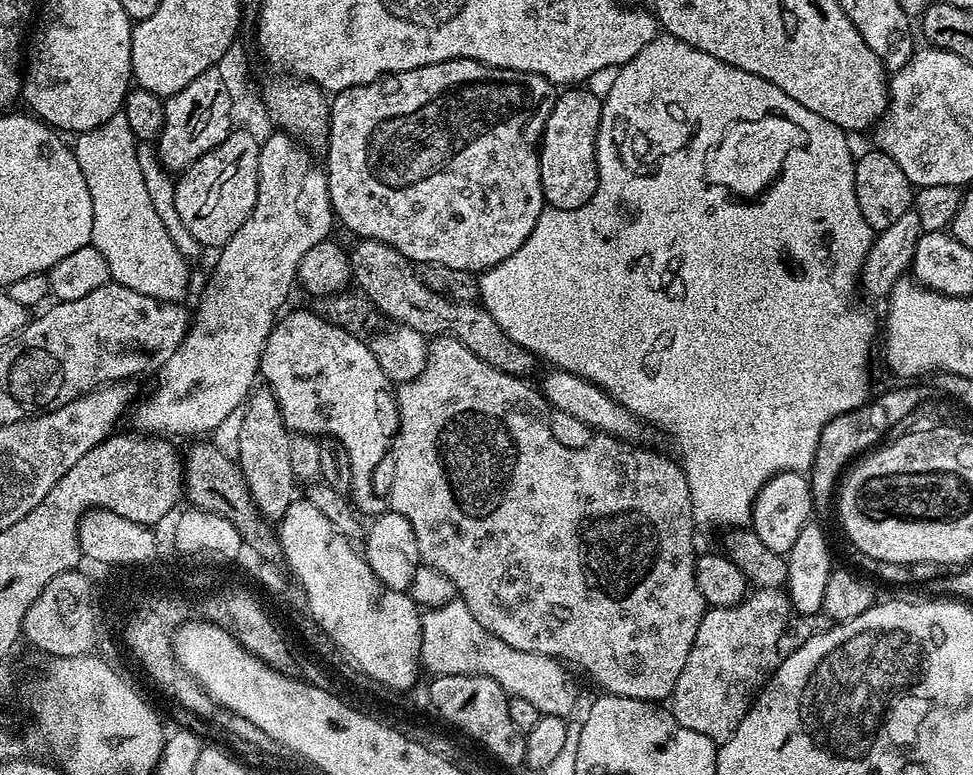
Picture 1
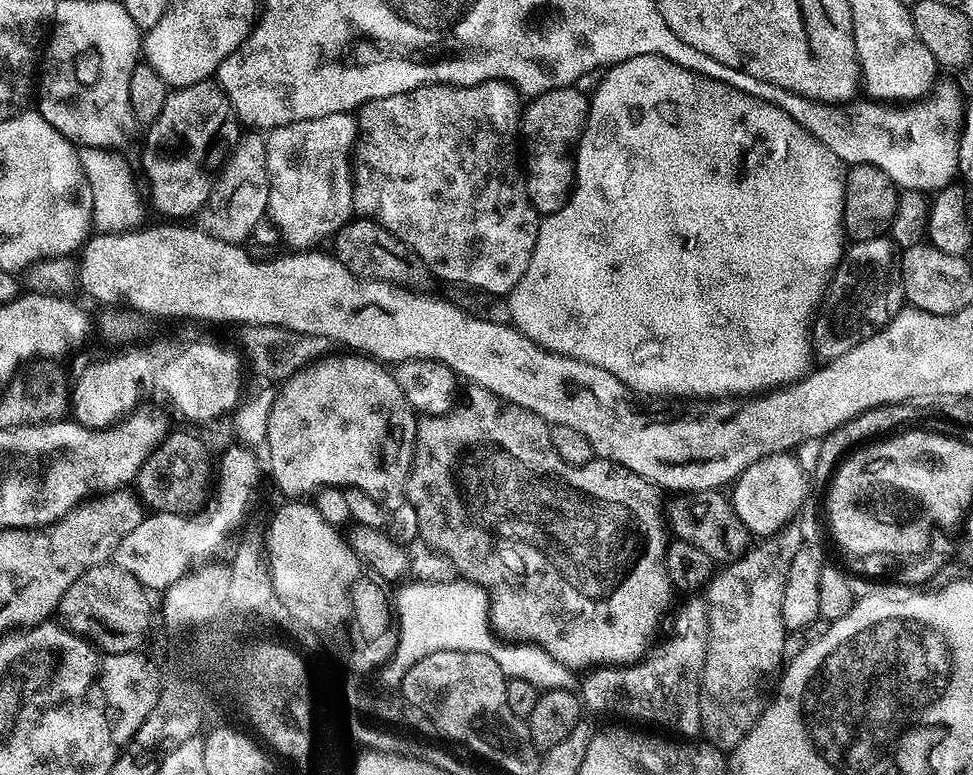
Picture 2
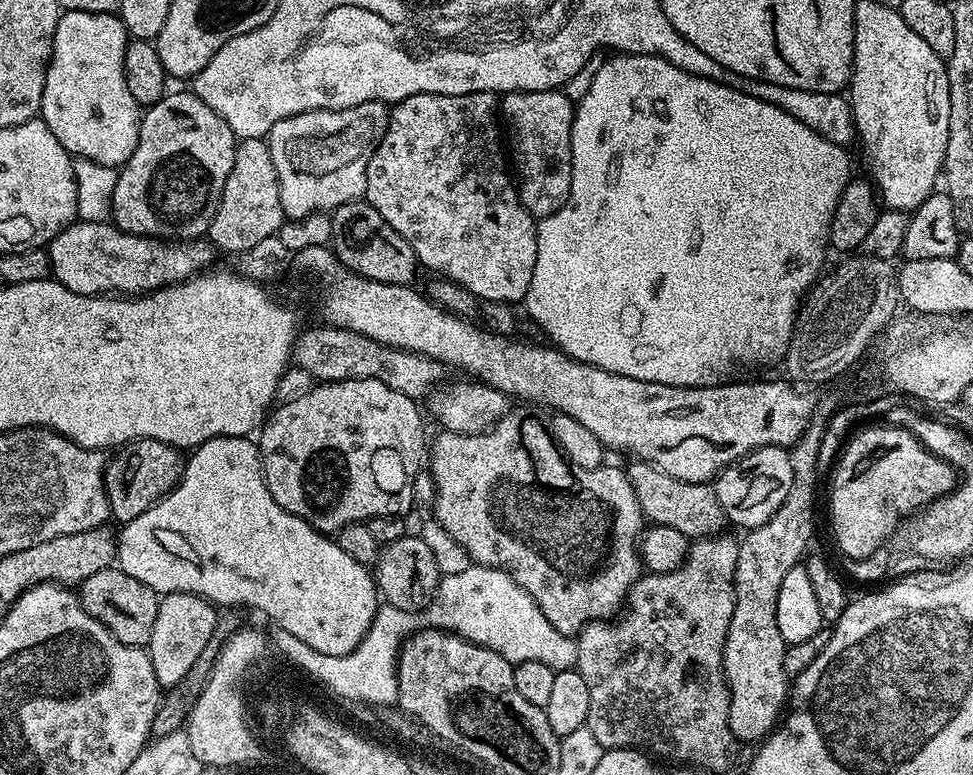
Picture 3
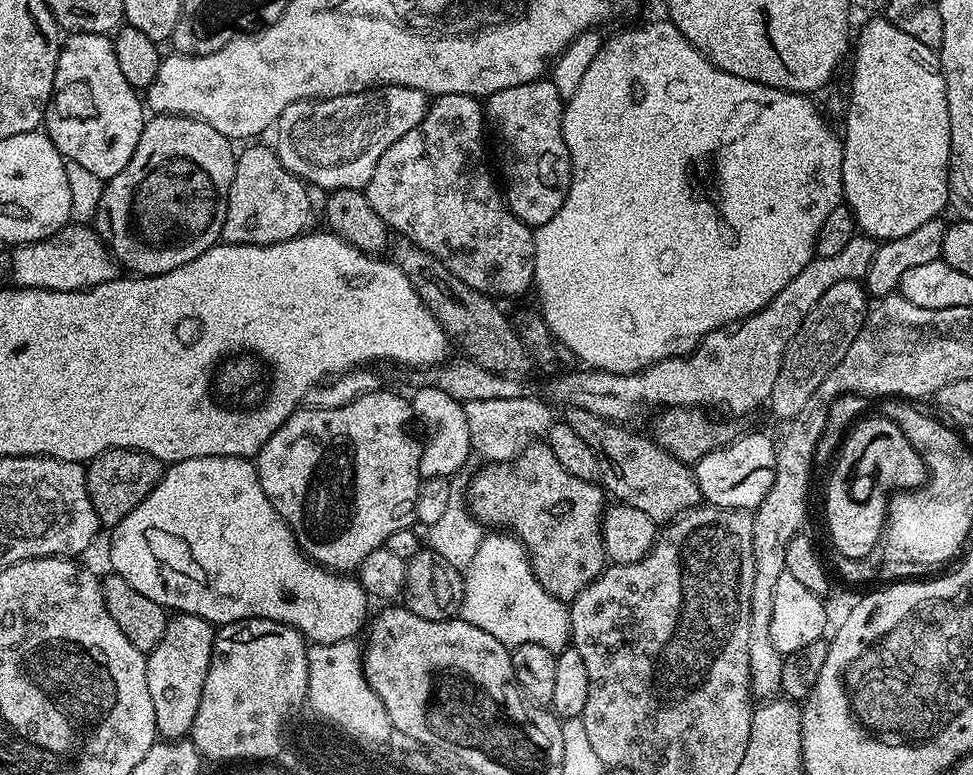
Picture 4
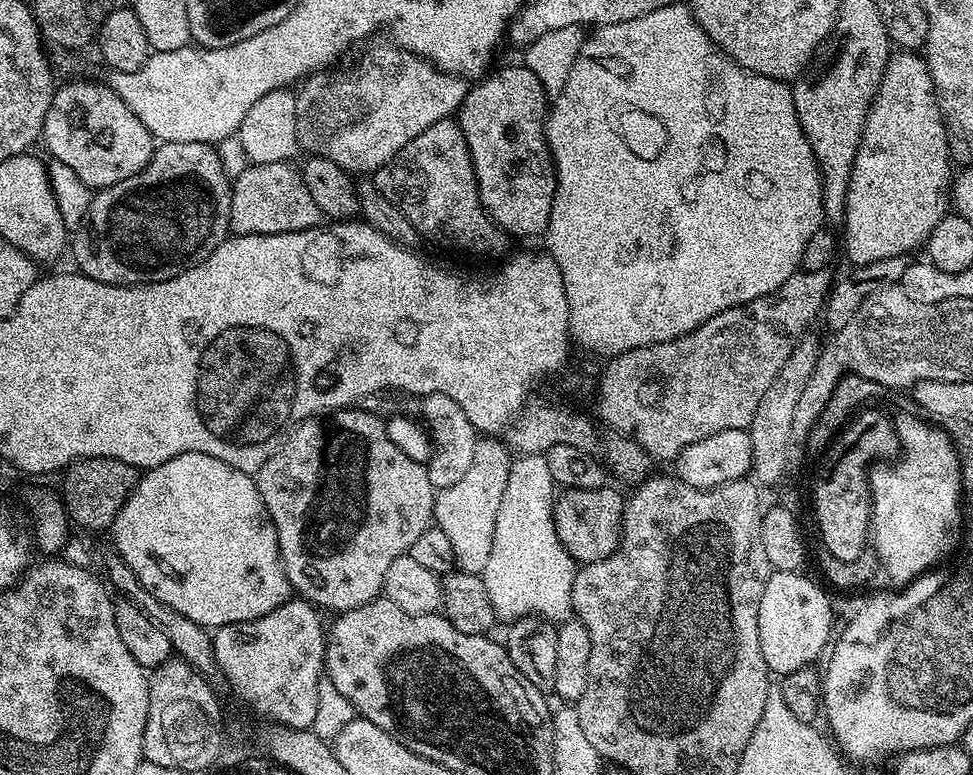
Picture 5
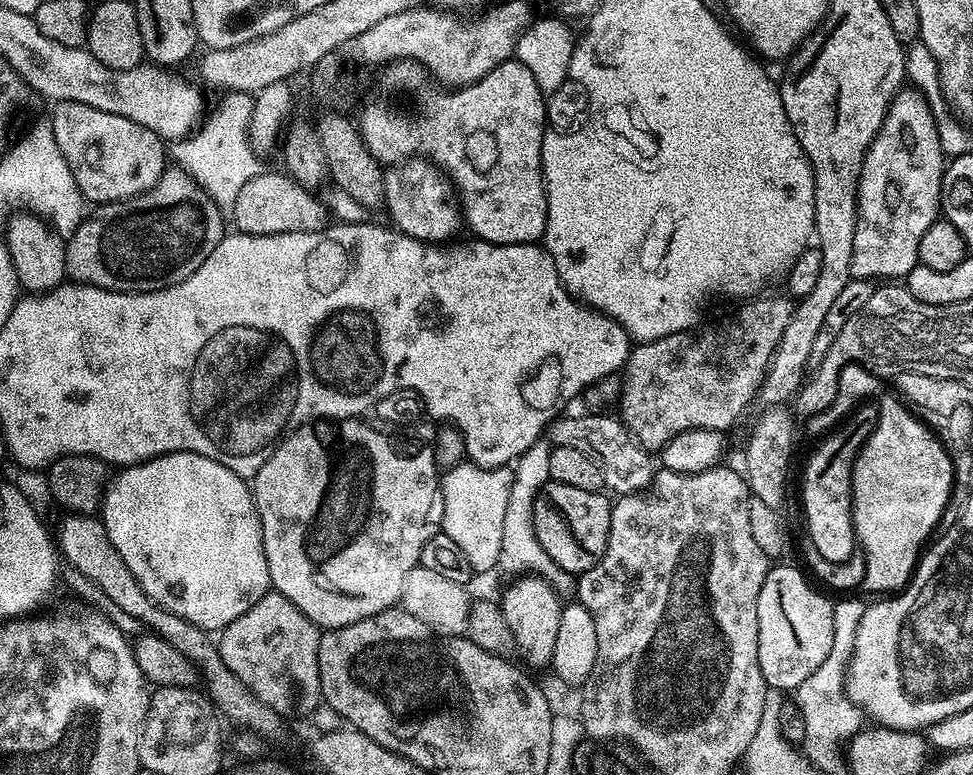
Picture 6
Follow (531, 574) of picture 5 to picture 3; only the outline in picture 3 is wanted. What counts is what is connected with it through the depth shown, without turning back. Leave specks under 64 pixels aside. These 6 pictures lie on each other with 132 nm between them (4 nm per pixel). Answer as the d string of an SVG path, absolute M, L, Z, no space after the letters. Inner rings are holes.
M472 564L462 574L441 575L440 585L423 609L424 624L439 628L441 632L452 632L463 640L486 646L513 664L540 662L553 672L575 669L578 650L573 637L562 634L550 626L540 607L514 582L509 572L500 568L485 568Z

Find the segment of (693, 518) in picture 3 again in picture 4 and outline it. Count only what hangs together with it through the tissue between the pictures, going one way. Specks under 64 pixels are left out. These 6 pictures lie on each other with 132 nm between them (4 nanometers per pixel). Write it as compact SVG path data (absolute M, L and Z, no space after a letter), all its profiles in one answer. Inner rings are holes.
M570 406L565 412L563 421L594 450L599 458L603 487L609 495L614 494L617 501L641 510L657 524L675 520L681 513L701 505L703 496L695 473L651 437L640 436L625 425L606 421L581 408Z

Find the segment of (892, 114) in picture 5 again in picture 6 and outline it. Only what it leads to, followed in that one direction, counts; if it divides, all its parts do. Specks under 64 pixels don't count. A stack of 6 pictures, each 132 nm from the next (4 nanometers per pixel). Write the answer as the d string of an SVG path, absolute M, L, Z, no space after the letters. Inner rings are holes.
M905 87L897 92L892 100L892 105L888 108L888 116L884 119L868 151L860 175L860 189L856 195L860 205L854 234L852 279L896 282L907 277L908 271L916 267L918 242L922 242L922 234L926 234L926 230L930 230L930 226L941 215L940 191L945 167L946 153L944 143L940 140L940 129L936 126L936 116L933 115L928 101L915 87Z

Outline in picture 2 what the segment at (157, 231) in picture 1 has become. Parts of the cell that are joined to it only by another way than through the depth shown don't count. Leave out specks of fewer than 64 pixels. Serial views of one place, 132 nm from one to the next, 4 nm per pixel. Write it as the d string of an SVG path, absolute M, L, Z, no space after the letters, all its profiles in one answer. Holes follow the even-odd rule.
M79 147L77 152L87 181L90 182L93 227L99 233L125 232L138 228L143 223L144 210L136 190L136 172L127 157L121 151L110 148Z

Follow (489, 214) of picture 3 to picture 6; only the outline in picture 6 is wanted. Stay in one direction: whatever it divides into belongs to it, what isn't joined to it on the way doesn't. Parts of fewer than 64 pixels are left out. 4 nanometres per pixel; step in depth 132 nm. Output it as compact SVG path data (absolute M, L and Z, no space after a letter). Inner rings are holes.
M400 166L389 171L384 178L384 204L392 215L391 223L406 236L413 236L416 240L425 242L448 242L453 239L456 232L456 216L458 220L458 208L451 195L444 196L450 192L450 184L434 166L428 168L408 168L412 166Z

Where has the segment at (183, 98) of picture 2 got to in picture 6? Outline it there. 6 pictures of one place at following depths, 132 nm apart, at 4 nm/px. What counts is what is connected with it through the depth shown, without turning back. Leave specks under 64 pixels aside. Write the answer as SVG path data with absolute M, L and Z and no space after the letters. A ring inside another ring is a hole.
M177 166L169 167L153 188L133 200L102 204L93 212L96 213L81 220L75 232L67 237L66 276L69 281L109 288L112 292L153 292L180 284L210 258L210 250L226 234L226 218L221 208Z

